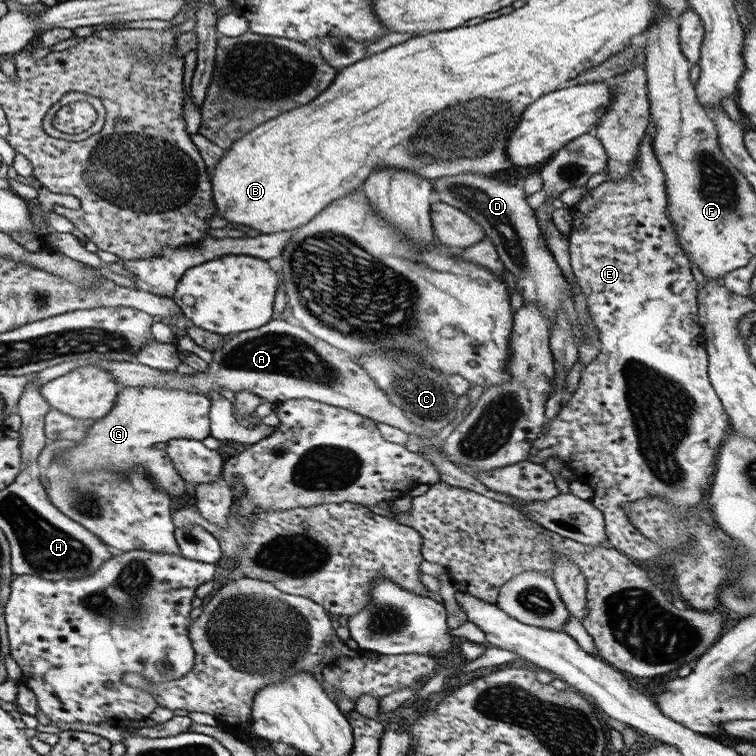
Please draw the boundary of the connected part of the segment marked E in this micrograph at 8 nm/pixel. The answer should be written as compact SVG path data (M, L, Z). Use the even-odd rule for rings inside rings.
M650 120L644 134L644 137L639 143L639 150L634 160L632 169L623 177L617 180L607 180L603 184L599 184L596 188L586 190L584 195L580 198L580 202L569 208L571 219L571 230L568 234L568 251L570 254L570 269L574 274L576 283L579 285L580 292L583 294L588 308L588 315L593 319L594 325L599 329L599 353L590 361L583 371L580 372L580 379L578 381L577 389L575 389L568 402L559 409L559 412L552 420L544 422L539 431L538 439L535 439L529 453L527 453L526 460L534 462L543 467L543 463L549 457L555 457L562 460L565 467L571 470L575 480L587 484L592 488L593 496L589 499L590 503L601 511L602 519L604 520L604 531L606 535L606 545L632 561L642 560L657 560L665 554L673 553L669 548L661 548L655 542L649 542L648 538L643 536L630 523L624 508L623 503L636 502L646 496L658 496L658 498L665 498L671 507L674 507L672 512L676 516L684 516L698 502L700 497L707 495L708 489L712 479L712 474L715 471L715 462L717 447L721 445L721 439L731 431L728 417L721 407L720 400L717 398L714 388L709 382L707 374L707 353L702 342L702 328L698 322L697 314L697 291L698 286L691 276L689 271L690 263L688 257L677 244L676 234L673 225L669 221L667 215L666 198L664 178L661 172L661 167L656 162L653 156L652 148L650 148L650 138L652 135L652 124Z

